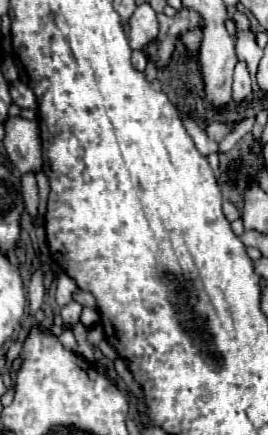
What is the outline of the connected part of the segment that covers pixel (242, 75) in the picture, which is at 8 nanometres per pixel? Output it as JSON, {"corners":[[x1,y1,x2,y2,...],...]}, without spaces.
{"corners":[[238,63,234,69,234,83,232,83,232,99,234,101,244,101,252,95,252,87,250,87,250,75,246,73,246,65]]}

